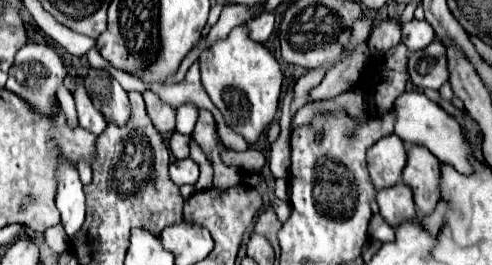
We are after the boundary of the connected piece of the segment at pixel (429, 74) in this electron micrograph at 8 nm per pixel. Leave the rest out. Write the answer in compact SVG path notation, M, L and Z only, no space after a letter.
M434 40L426 48L418 52L410 52L408 74L414 86L438 90L448 80L444 44L438 44L438 40Z

